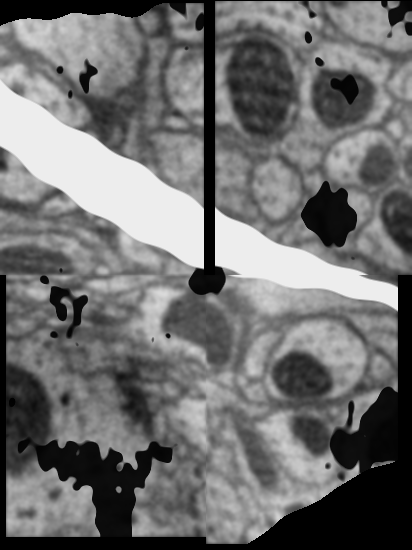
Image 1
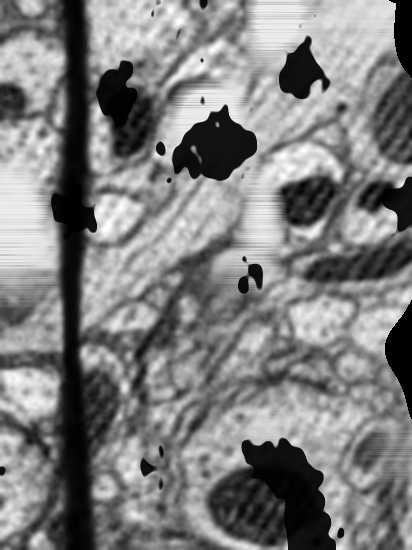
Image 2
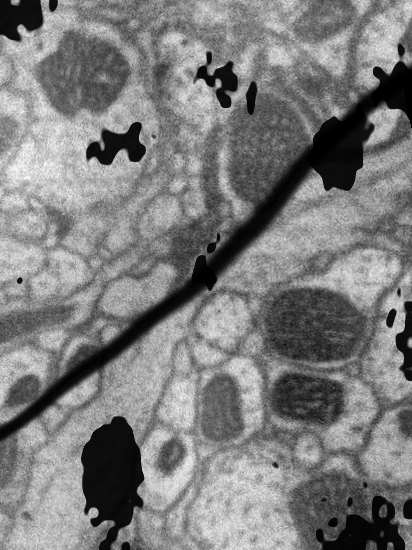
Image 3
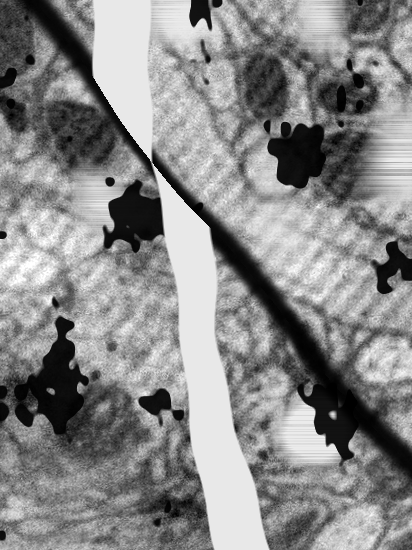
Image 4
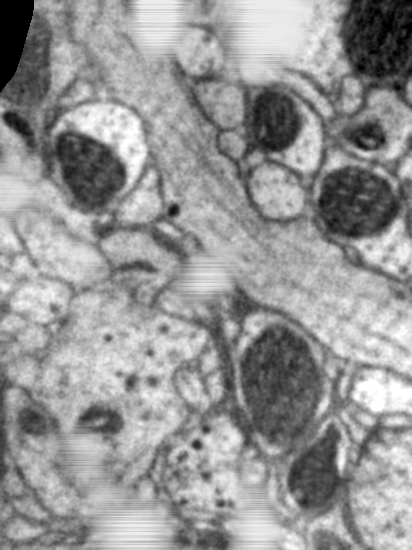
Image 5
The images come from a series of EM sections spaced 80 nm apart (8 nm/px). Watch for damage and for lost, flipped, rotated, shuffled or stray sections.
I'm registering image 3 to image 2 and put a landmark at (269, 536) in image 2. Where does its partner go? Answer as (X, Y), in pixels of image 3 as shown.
(77, 39)

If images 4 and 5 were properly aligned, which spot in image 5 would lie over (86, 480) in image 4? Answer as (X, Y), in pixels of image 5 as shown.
(82, 505)

